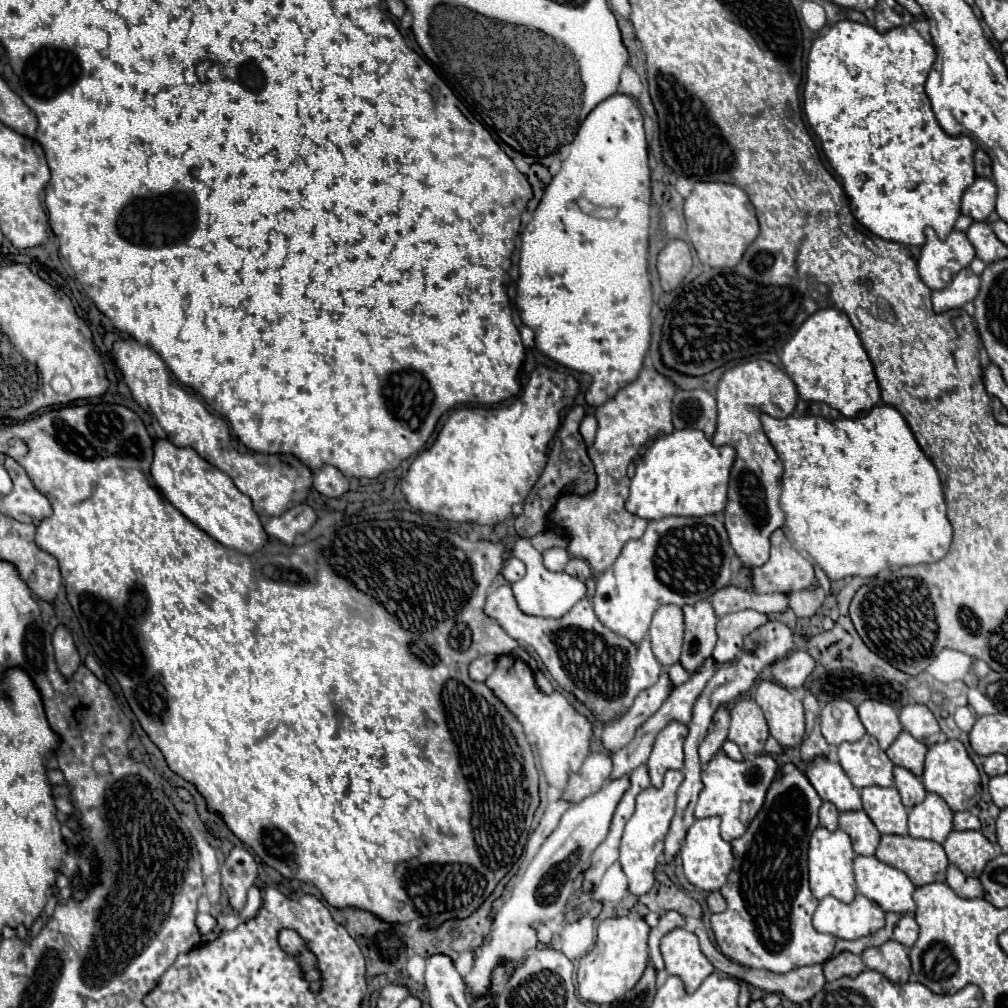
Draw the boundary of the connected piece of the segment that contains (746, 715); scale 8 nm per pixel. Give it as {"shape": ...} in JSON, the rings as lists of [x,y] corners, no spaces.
{"shape":[[[738,700],[732,704],[730,716],[728,740],[736,742],[744,756],[762,754],[768,738],[768,726],[760,706],[756,706],[754,700]]]}

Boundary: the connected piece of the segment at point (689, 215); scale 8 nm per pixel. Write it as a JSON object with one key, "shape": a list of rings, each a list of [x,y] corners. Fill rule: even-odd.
{"shape":[[[696,182],[684,202],[688,236],[702,264],[712,268],[732,268],[742,260],[744,250],[756,240],[760,228],[756,212],[746,192],[726,182]]]}

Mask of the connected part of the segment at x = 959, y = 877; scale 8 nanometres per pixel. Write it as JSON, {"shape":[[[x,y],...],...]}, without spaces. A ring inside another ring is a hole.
{"shape":[[[954,864],[948,866],[946,882],[948,882],[948,886],[950,886],[960,898],[980,898],[980,896],[984,894],[980,880],[962,874],[962,872],[958,870],[958,866],[954,866]]]}

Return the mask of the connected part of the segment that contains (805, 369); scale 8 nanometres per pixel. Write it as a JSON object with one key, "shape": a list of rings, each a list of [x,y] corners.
{"shape":[[[836,308],[818,310],[798,328],[784,346],[782,364],[802,400],[826,402],[846,418],[868,412],[880,402],[880,388],[870,358],[848,316]]]}

